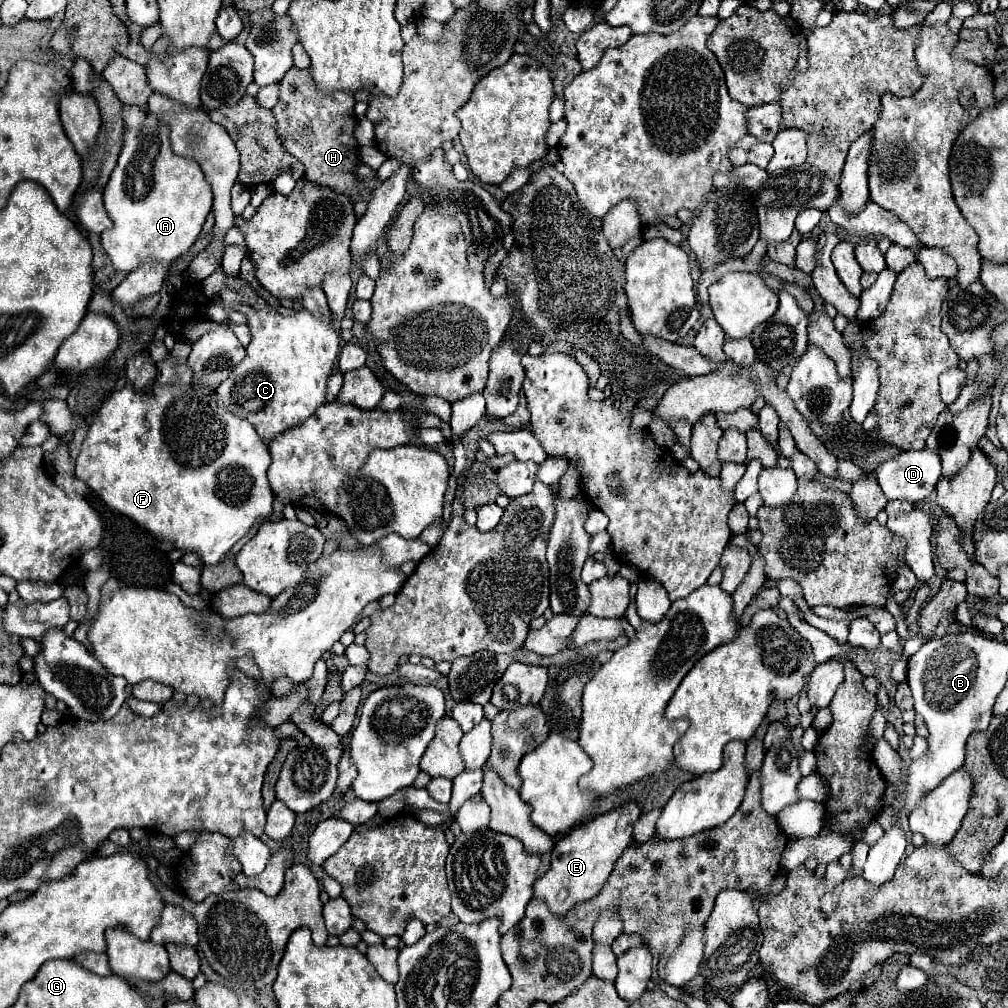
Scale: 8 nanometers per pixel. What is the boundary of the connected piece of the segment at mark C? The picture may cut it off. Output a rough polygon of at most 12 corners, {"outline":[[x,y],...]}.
{"outline":[[255,310],[215,396],[263,442],[325,402],[331,322]]}

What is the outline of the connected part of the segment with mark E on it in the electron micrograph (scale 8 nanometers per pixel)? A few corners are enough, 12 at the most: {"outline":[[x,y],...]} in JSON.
{"outline":[[629,800],[567,832],[535,898],[553,914],[591,900],[633,842]]}

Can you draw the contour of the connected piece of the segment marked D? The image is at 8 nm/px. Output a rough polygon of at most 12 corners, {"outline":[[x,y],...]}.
{"outline":[[909,450],[877,466],[887,500],[919,502],[941,476],[939,454]]}

